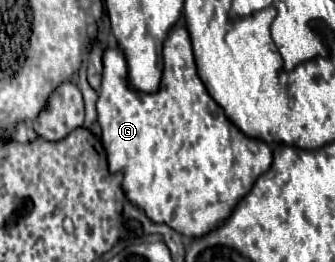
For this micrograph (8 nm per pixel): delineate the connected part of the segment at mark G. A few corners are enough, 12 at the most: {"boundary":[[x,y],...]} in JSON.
{"boundary":[[163,43],[155,93],[105,49],[97,121],[151,221],[215,229],[271,167]]}

